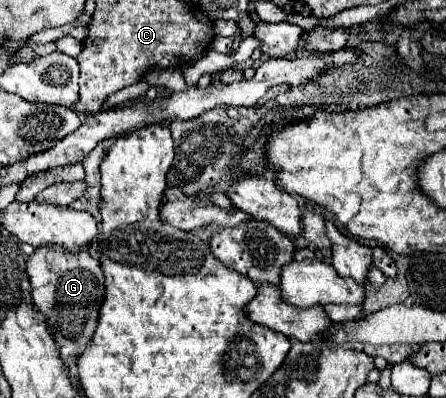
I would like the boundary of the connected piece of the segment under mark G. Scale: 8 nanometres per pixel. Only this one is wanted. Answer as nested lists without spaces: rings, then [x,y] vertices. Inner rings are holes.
[[[35,249],[27,259],[27,275],[33,287],[33,303],[47,317],[61,359],[65,363],[77,361],[77,355],[91,343],[105,295],[105,277],[99,261],[91,257],[89,249],[83,249],[83,253],[77,255],[63,253],[63,249]]]

